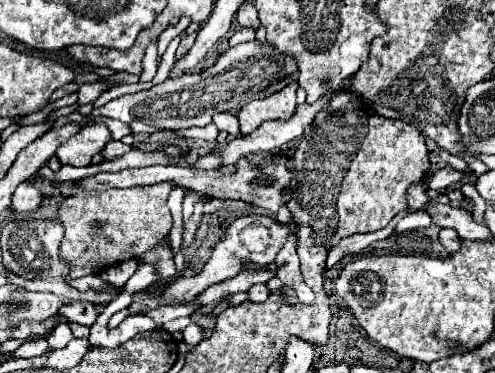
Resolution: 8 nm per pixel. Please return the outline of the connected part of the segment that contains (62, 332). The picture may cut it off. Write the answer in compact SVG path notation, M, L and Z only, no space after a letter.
M59 324L53 332L47 337L47 342L51 348L64 348L74 338L70 327L65 324Z

